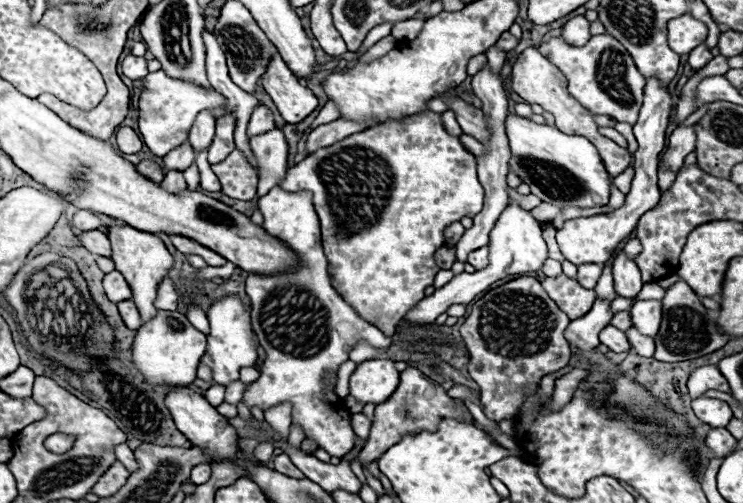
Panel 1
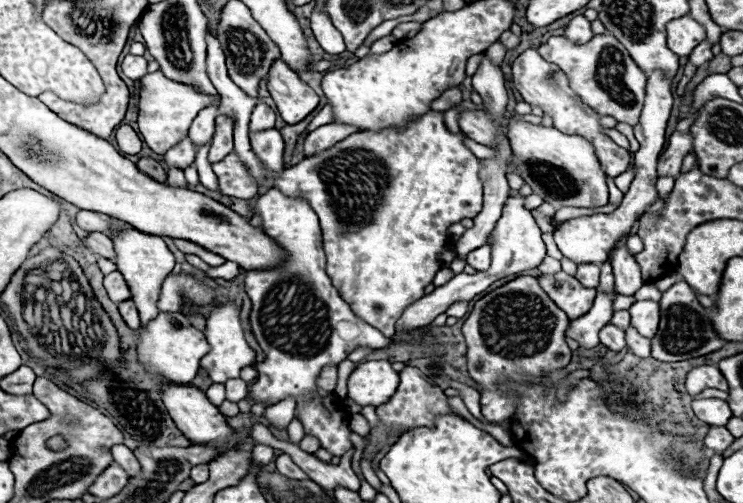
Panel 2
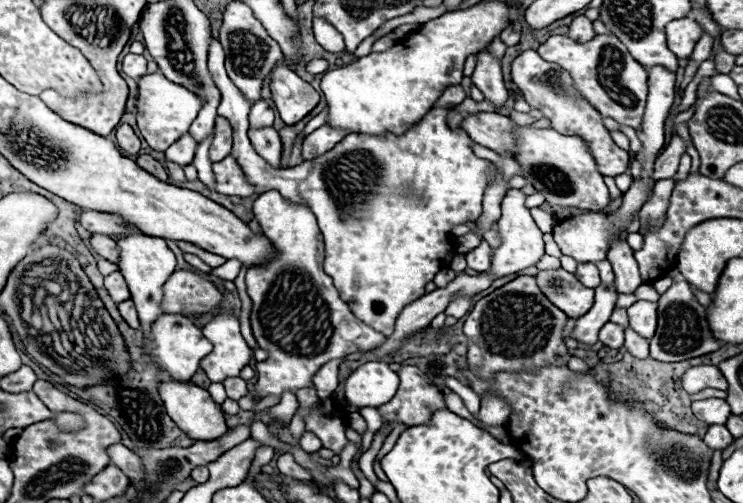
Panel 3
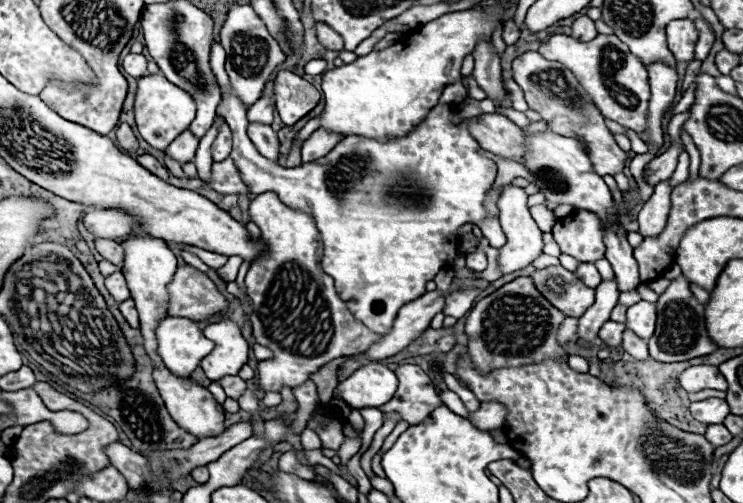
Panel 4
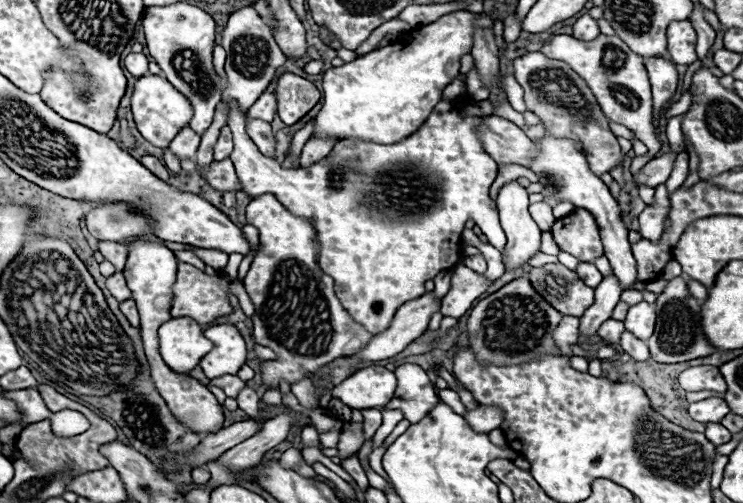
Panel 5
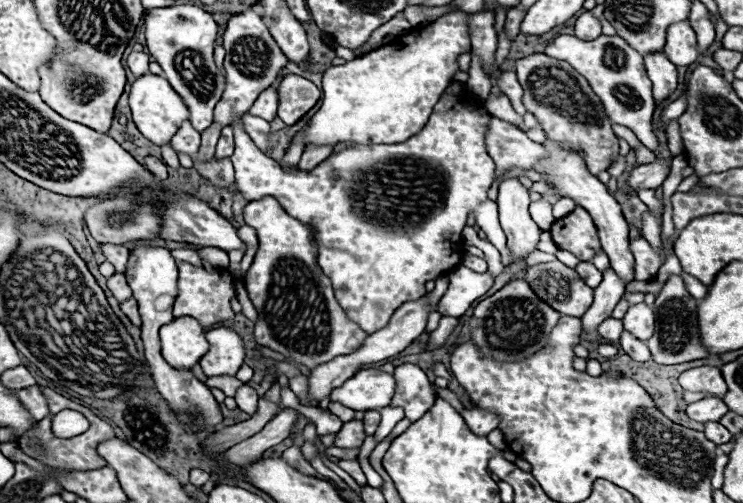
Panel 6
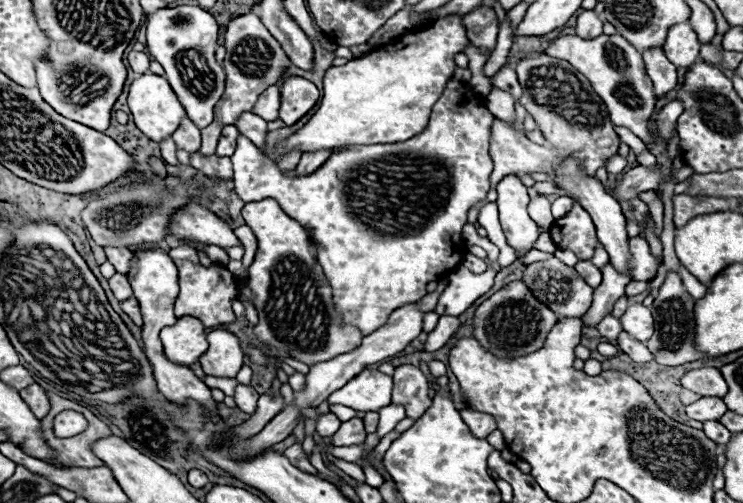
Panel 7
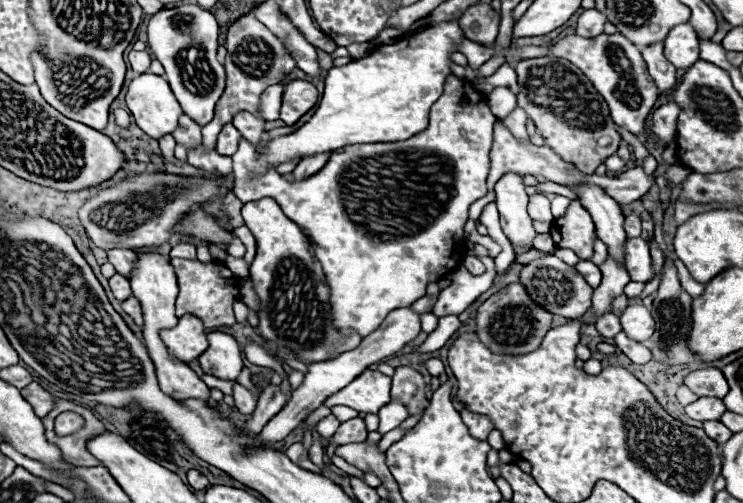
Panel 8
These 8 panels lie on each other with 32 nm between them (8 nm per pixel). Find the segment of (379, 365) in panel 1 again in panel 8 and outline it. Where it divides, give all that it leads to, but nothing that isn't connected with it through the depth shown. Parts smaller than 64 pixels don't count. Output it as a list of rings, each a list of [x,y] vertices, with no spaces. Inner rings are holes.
[[[364,370],[344,390],[332,394],[332,398],[328,398],[324,404],[330,408],[342,404],[364,414],[376,414],[390,402],[390,386],[390,376],[380,374],[378,370]]]

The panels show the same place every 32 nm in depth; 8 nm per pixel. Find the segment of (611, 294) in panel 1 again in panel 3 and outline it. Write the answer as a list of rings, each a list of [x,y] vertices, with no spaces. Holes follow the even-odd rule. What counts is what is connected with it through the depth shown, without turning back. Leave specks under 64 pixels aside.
[[[602,260],[596,264],[600,268],[600,278],[602,278],[602,286],[610,286],[614,282],[614,274],[612,274],[612,266],[608,260]]]

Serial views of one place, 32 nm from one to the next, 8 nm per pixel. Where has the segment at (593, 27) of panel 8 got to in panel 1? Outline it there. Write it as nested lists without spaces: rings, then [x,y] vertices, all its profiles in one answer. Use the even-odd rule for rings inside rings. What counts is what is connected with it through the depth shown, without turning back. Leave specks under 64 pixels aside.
[[[584,16],[570,18],[562,26],[560,38],[564,38],[572,46],[584,46],[584,42],[588,42],[588,38],[590,38],[590,22]]]

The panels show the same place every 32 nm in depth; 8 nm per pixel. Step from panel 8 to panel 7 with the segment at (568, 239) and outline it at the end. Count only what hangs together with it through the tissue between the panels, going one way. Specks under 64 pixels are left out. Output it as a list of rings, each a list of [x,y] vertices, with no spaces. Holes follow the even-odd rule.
[[[574,204],[564,218],[558,218],[552,224],[550,234],[558,248],[572,250],[580,260],[590,260],[598,246],[592,218],[580,204]]]

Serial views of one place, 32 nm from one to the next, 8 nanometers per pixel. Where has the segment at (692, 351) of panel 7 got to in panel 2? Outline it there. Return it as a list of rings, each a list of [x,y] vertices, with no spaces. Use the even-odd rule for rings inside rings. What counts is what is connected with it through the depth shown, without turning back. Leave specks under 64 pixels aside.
[[[684,280],[670,286],[660,300],[660,328],[652,338],[652,358],[660,362],[680,362],[720,350],[726,340],[714,330],[712,316],[714,312],[698,302],[694,290]]]

